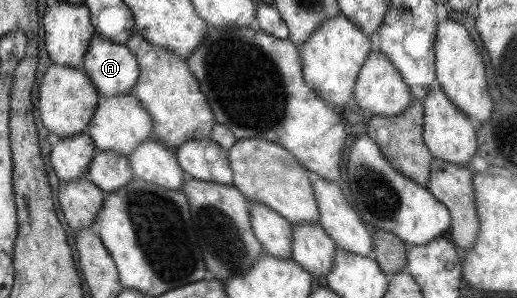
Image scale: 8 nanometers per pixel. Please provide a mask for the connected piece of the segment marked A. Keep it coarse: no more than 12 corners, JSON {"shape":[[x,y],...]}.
{"shape":[[92,37],[82,71],[105,98],[140,75],[129,48]]}

